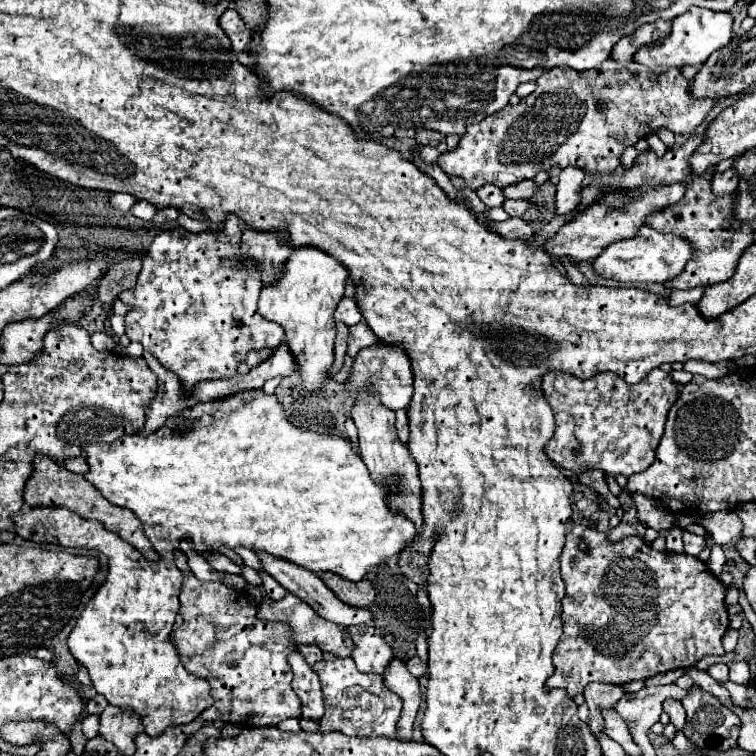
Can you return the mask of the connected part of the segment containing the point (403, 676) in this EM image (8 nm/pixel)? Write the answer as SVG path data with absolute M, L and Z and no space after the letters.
M399 659L393 661L391 667L387 667L383 681L389 689L393 689L401 699L403 699L403 713L399 719L399 729L397 729L397 739L411 739L411 729L413 721L421 703L421 689L419 681L405 669L405 663Z

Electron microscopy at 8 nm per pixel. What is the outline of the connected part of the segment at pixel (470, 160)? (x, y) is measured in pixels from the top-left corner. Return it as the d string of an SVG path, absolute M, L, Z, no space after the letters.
M611 57L601 67L589 71L553 67L537 79L537 89L521 99L519 105L509 105L497 111L497 115L487 115L481 123L469 125L469 131L461 137L457 149L443 153L437 163L447 175L463 177L469 189L477 189L485 183L505 187L523 179L533 179L537 173L549 171L551 167L565 169L569 165L585 171L585 175L597 179L597 183L605 183L613 179L625 147L635 145L659 127L691 135L707 119L715 101L717 99L695 99L679 67L647 69L637 61L631 61L629 67L619 67Z

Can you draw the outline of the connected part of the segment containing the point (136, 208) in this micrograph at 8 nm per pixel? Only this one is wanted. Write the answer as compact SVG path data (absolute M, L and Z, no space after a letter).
M137 201L137 205L133 205L131 213L133 213L135 217L139 217L139 219L151 221L151 219L155 217L155 213L157 213L157 207L155 207L153 203L149 203L149 201Z

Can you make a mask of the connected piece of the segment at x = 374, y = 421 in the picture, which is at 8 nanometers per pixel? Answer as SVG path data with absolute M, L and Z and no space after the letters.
M357 391L355 405L351 409L351 417L359 429L359 453L367 465L367 469L373 473L375 481L389 481L393 475L401 477L399 493L391 497L393 511L401 511L403 515L409 515L413 523L417 523L417 531L421 533L423 515L421 515L421 485L419 485L419 473L417 463L409 453L407 443L401 443L395 427L395 411L385 407L375 391Z

